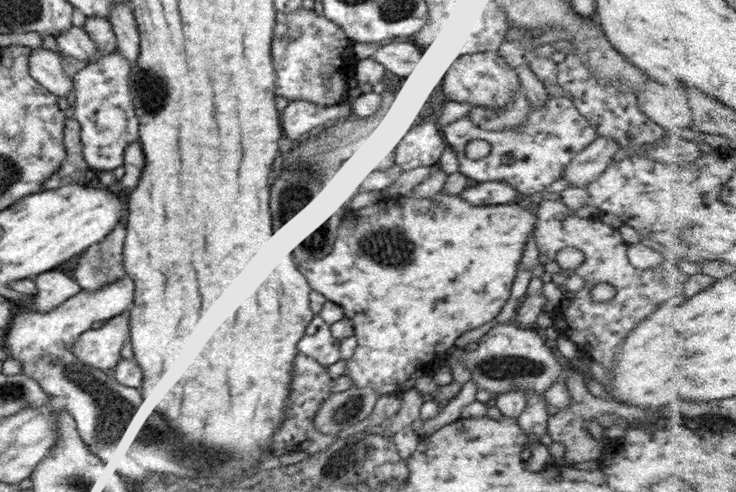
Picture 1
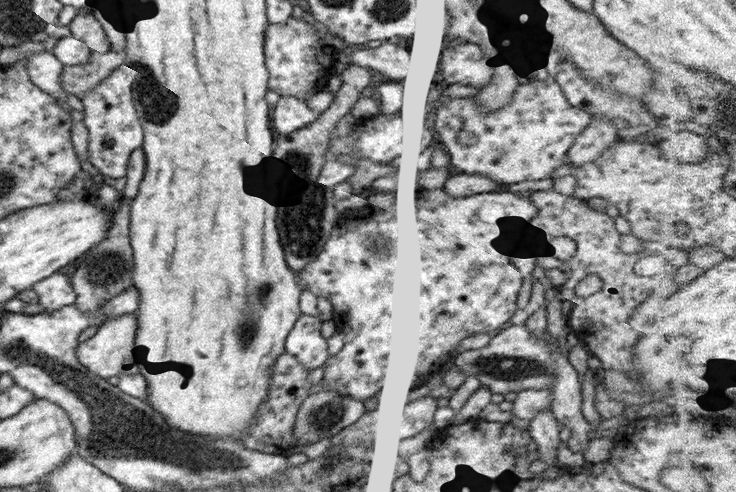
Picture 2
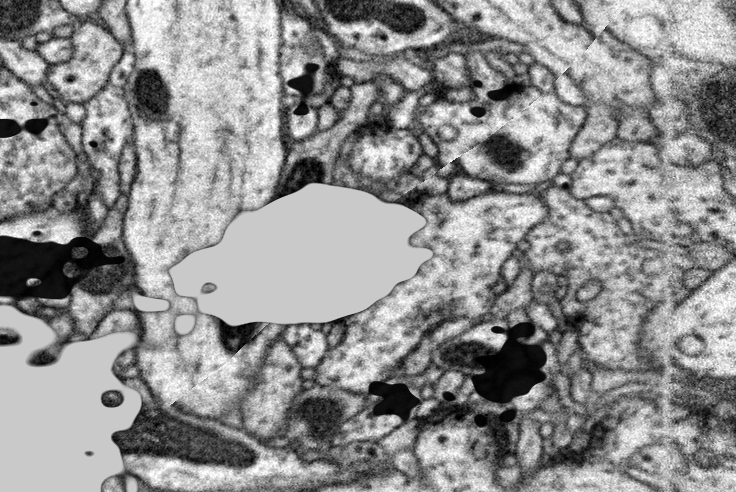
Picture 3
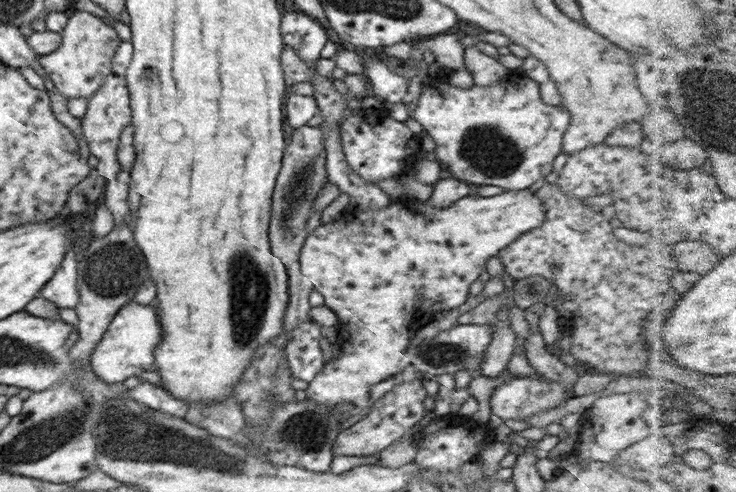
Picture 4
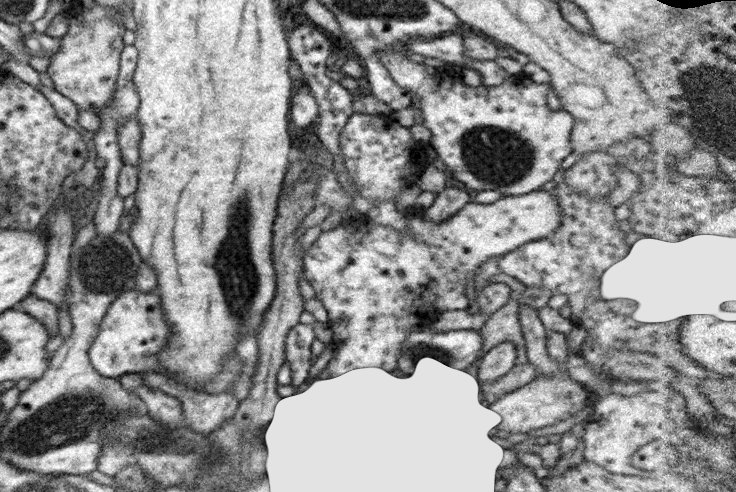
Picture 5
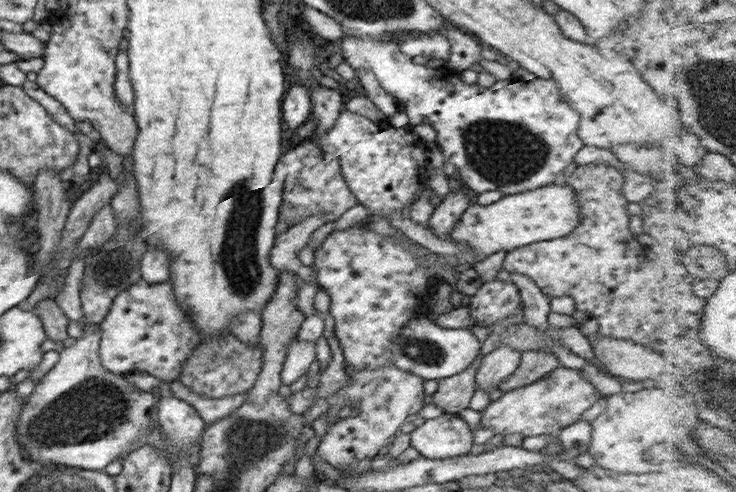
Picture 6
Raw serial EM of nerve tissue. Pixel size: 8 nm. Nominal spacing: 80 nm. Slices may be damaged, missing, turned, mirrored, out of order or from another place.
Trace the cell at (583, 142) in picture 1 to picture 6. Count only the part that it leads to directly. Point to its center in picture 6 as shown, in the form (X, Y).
(512, 137)

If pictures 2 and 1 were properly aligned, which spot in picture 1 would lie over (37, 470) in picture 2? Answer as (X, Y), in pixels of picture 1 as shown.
(38, 464)

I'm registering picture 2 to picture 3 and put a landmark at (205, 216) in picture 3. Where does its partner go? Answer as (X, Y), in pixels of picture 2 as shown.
(211, 215)

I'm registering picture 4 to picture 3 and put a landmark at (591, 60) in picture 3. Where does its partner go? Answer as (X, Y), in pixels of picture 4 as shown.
(580, 61)

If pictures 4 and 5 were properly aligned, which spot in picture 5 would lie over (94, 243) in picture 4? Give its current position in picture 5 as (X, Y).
(88, 239)

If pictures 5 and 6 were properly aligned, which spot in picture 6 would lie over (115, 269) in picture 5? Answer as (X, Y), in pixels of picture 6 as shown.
(122, 267)

